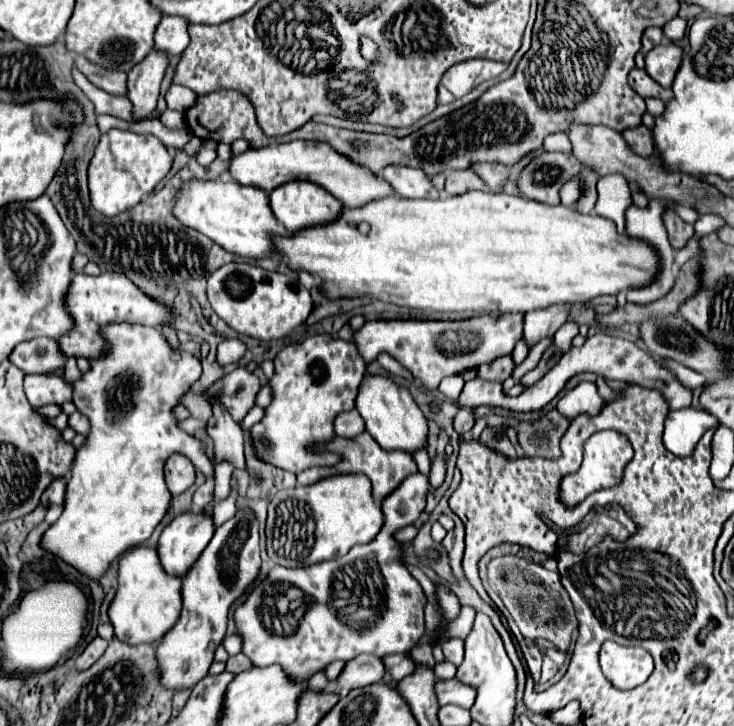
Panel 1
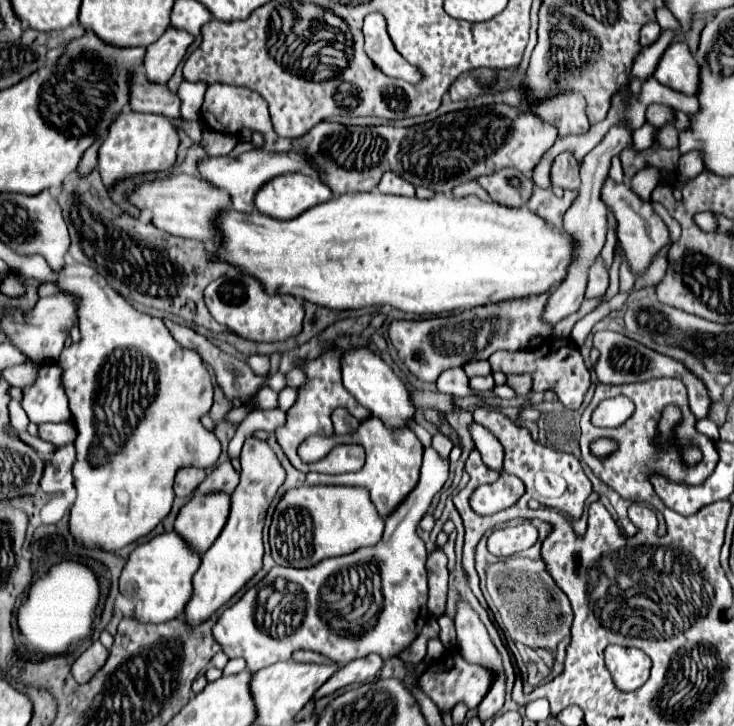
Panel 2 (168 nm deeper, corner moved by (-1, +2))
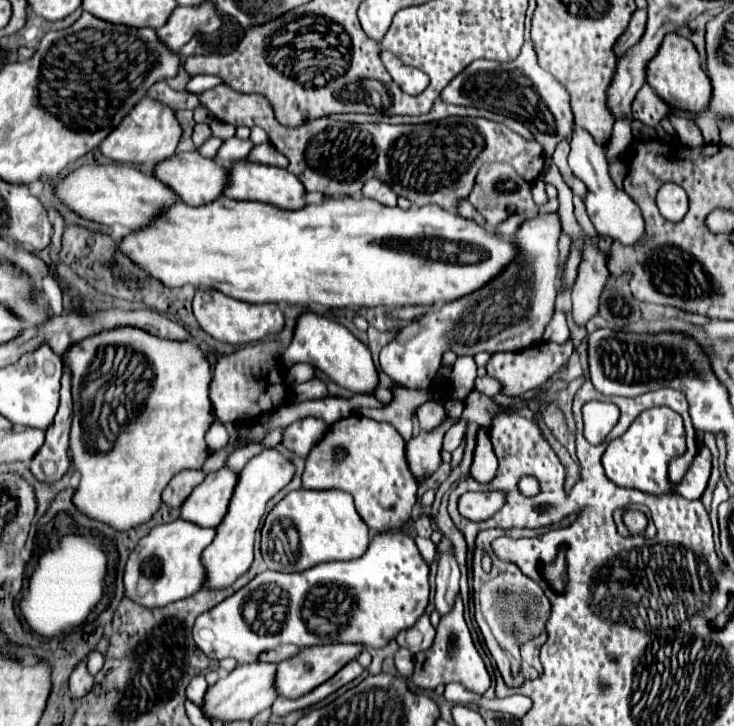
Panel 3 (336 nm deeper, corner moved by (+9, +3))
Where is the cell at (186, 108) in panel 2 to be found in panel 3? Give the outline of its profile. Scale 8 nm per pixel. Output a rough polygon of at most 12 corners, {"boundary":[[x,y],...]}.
{"boundary":[[194,76],[186,90],[202,94],[224,84],[218,76]]}

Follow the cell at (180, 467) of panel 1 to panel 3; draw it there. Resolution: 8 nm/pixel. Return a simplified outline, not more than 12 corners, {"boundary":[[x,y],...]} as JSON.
{"boundary":[[184,470],[166,486],[162,502],[180,508],[202,480],[200,470]]}

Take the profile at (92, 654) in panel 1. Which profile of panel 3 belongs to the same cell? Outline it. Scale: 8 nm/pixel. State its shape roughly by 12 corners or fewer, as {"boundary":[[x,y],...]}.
{"boundary":[[86,662],[70,676],[70,696],[82,698],[92,690],[94,678]]}

